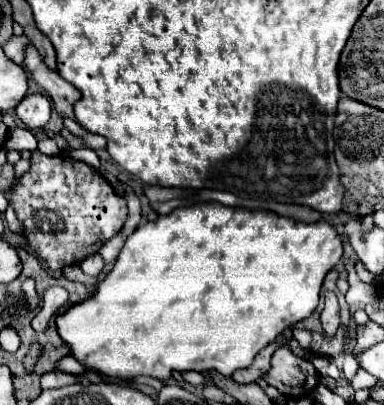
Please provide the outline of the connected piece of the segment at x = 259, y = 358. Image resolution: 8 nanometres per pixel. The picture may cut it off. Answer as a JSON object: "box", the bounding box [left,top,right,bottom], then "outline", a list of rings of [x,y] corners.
{"box":[232,343,278,383],"outline":[[[270,343],[266,345],[256,357],[254,361],[246,367],[246,369],[240,369],[240,371],[234,371],[232,373],[232,379],[236,383],[254,383],[258,377],[262,377],[268,369],[270,369],[270,357],[272,353],[278,349],[278,343]]]}

